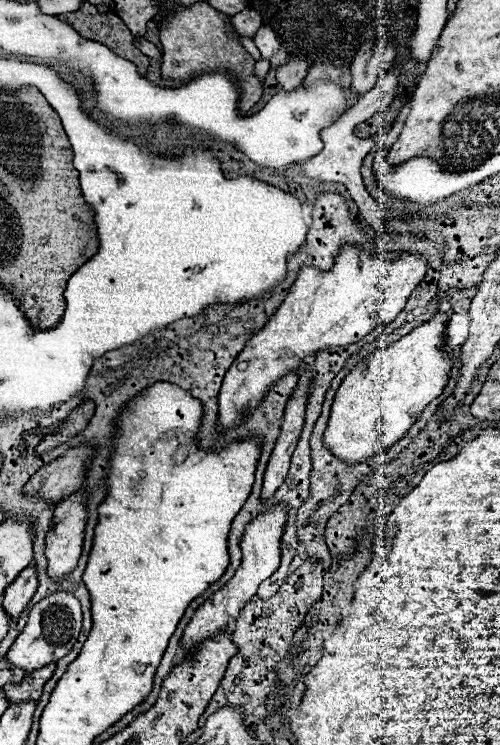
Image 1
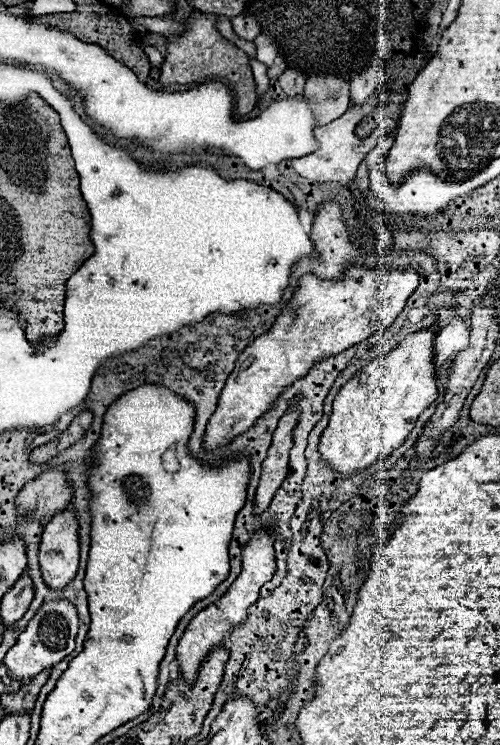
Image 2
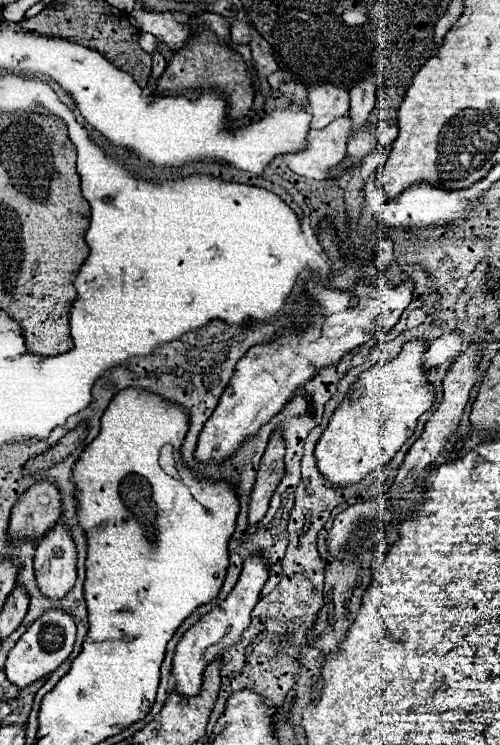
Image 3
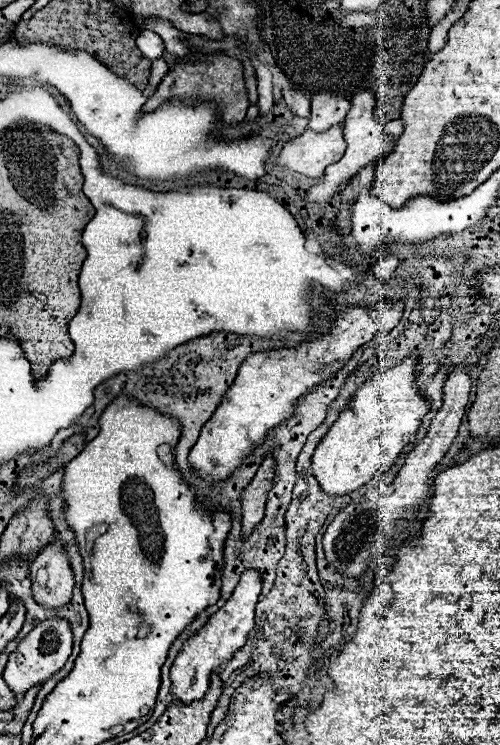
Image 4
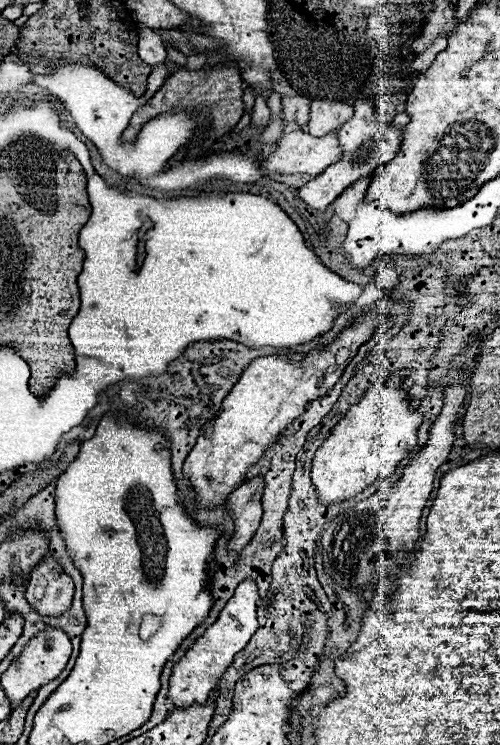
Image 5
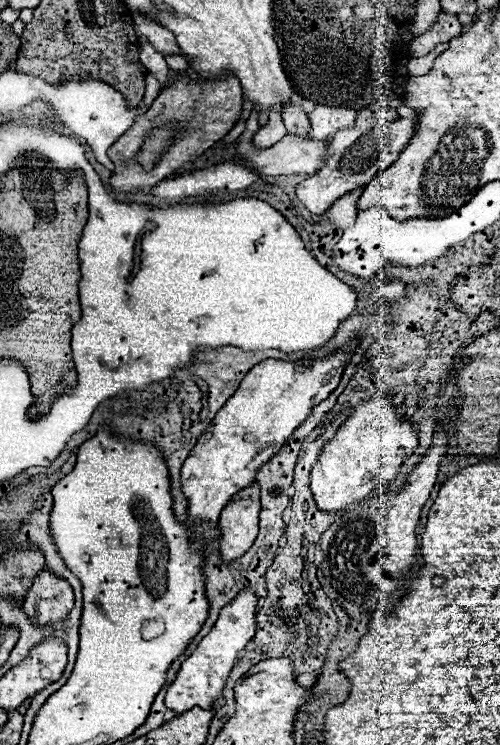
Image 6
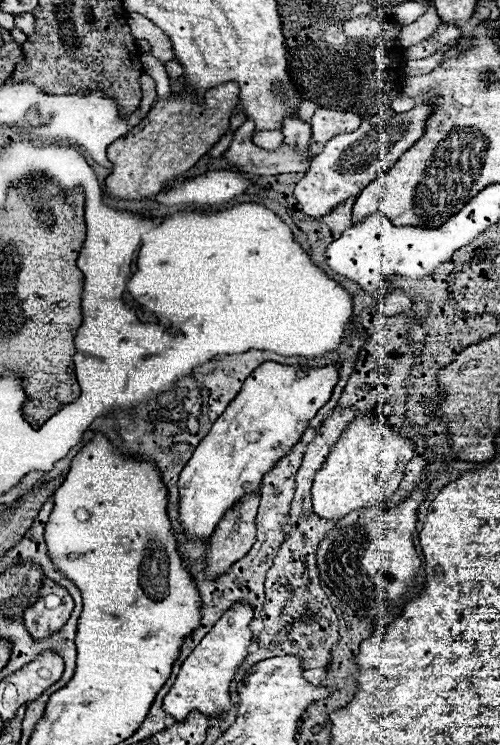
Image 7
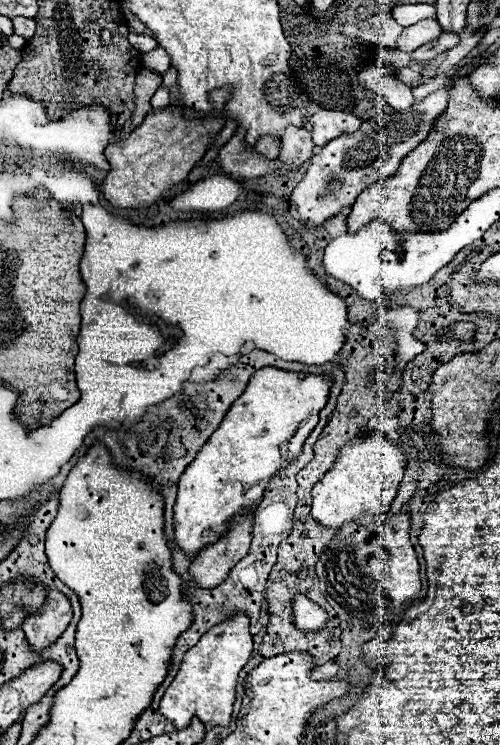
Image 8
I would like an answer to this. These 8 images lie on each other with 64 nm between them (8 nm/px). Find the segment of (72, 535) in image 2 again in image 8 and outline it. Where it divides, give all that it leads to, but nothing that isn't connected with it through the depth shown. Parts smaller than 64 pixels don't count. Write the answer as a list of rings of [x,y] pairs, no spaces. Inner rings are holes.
[[[48,590],[44,606],[26,616],[26,622],[22,624],[22,630],[26,632],[26,638],[34,650],[46,648],[66,630],[72,618],[72,606],[70,600],[60,590]]]

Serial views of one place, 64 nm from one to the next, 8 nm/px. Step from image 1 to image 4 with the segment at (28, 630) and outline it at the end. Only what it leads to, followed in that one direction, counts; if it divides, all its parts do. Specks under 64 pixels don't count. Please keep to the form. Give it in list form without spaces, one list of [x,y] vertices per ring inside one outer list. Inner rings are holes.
[[[48,618],[40,622],[20,644],[18,648],[8,656],[6,670],[2,672],[6,684],[14,690],[14,694],[20,698],[26,690],[32,686],[38,686],[52,678],[68,660],[72,654],[72,628],[64,618]]]

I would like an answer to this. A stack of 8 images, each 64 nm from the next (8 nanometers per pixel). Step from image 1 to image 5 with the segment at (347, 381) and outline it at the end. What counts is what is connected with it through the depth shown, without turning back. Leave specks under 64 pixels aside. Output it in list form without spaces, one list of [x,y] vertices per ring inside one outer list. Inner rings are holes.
[[[400,372],[388,376],[382,384],[372,384],[364,396],[348,408],[342,420],[332,428],[312,458],[312,484],[324,504],[334,504],[356,496],[382,476],[390,476],[398,462],[406,458],[408,448],[416,446],[418,426],[424,416],[412,410],[412,398],[404,390]]]

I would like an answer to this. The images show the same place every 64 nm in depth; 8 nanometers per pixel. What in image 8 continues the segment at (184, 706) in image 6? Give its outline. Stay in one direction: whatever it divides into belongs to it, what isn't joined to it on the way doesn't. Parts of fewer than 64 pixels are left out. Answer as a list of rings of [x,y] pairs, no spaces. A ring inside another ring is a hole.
[[[238,612],[206,632],[200,642],[184,654],[174,682],[160,700],[160,712],[176,728],[184,728],[194,716],[198,716],[206,726],[228,726],[236,694],[236,678],[252,652],[252,634],[248,632],[248,624],[248,614]]]

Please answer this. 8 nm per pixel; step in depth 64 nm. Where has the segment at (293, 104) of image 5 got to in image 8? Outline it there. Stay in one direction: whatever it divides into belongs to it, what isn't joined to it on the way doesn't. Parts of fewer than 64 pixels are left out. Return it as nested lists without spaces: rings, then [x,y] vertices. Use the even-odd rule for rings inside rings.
[[[286,126],[286,132],[280,140],[282,140],[282,148],[278,158],[288,168],[288,170],[282,170],[280,174],[296,170],[312,156],[312,148],[314,148],[312,134],[304,126]]]

